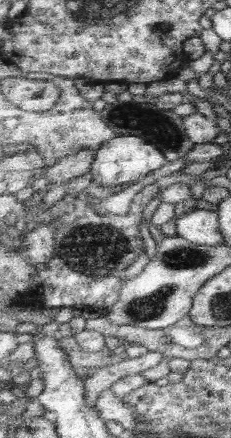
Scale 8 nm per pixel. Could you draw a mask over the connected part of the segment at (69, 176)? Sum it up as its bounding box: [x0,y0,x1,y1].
[45,149,96,187]

